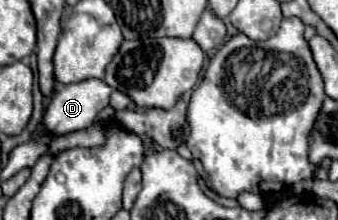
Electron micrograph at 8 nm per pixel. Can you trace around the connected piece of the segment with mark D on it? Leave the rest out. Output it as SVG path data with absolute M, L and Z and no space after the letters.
M99 78L61 86L47 106L43 124L49 132L65 134L89 128L97 114L109 106L111 92L111 86Z

